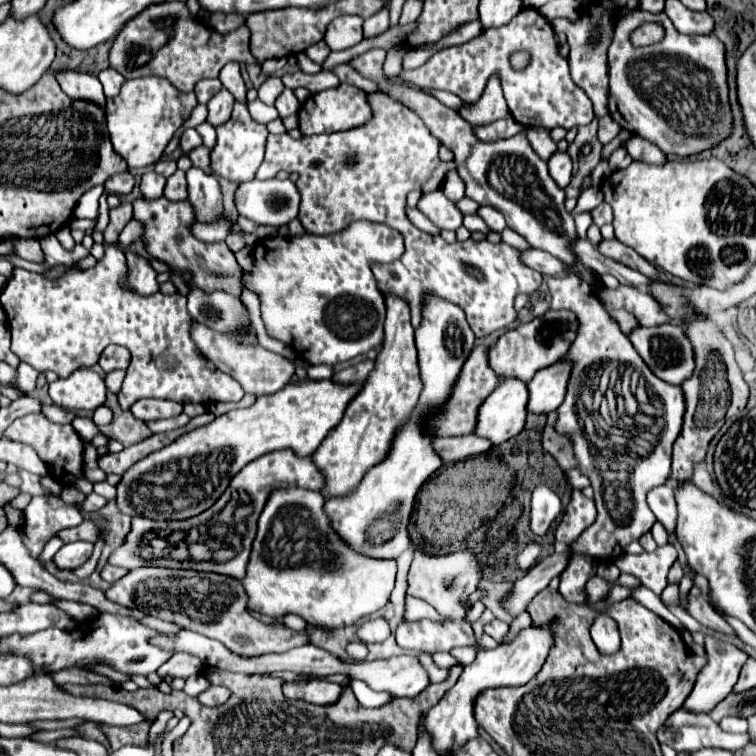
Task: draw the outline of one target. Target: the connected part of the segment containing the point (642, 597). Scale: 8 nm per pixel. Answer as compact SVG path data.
M638 586L634 588L632 597L677 629L684 630L679 619L662 603L660 597L656 596L651 590L644 586Z

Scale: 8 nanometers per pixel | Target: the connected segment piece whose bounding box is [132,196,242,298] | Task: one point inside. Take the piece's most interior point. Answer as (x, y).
(166, 235)

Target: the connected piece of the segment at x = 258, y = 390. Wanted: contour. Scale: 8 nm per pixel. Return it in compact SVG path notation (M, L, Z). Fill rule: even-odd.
M192 322L190 334L192 334L198 350L208 360L212 360L220 370L224 370L232 378L236 378L240 382L240 386L244 388L244 392L250 392L250 394L256 394L256 396L274 394L280 388L284 388L288 384L288 380L292 378L292 374L296 372L296 366L298 366L298 362L290 362L288 358L284 358L280 354L274 354L270 350L264 350L262 346L240 346L238 342L228 340L224 334L218 334L216 330L210 330L208 326L202 326L200 322Z

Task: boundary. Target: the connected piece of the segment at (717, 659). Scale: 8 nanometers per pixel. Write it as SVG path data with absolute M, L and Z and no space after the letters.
M706 638L708 662L700 670L690 698L684 702L684 710L694 714L708 714L722 698L726 698L738 680L740 668L746 662L746 654L728 642Z

